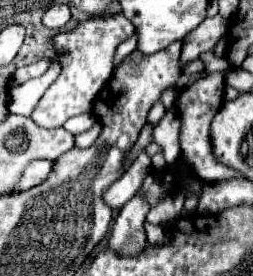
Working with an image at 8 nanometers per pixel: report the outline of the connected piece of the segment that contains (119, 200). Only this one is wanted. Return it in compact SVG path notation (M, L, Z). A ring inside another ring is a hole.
M145 151L137 157L137 161L131 165L129 171L123 173L123 177L119 181L115 181L113 185L109 185L103 193L103 201L109 203L109 207L113 207L113 211L119 211L139 189L139 183L143 181L143 175L147 175L151 167L151 157L145 155Z

